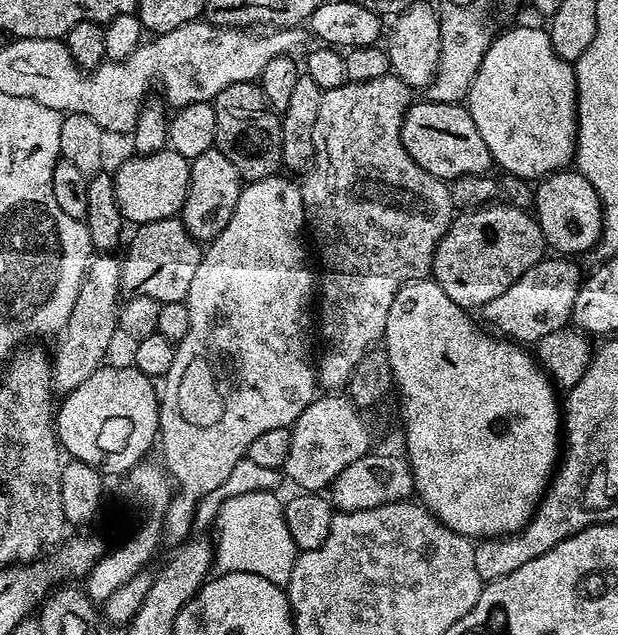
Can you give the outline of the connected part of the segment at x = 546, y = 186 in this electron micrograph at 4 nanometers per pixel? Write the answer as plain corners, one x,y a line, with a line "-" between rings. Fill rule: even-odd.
559,171
537,182
534,191
534,207
532,210
538,218
538,226
544,235
547,246
558,255
578,255
593,250
602,240
602,200
596,195
596,187
588,183
588,179
577,171

